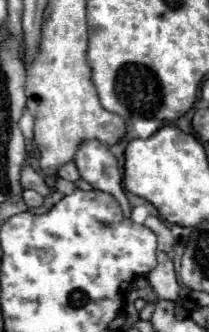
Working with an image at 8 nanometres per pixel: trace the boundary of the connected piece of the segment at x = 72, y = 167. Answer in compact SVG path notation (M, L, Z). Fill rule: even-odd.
M68 162L66 166L62 166L62 168L58 170L58 176L64 178L64 180L72 180L72 182L80 180L80 172L76 170L76 164L74 164L74 162Z

